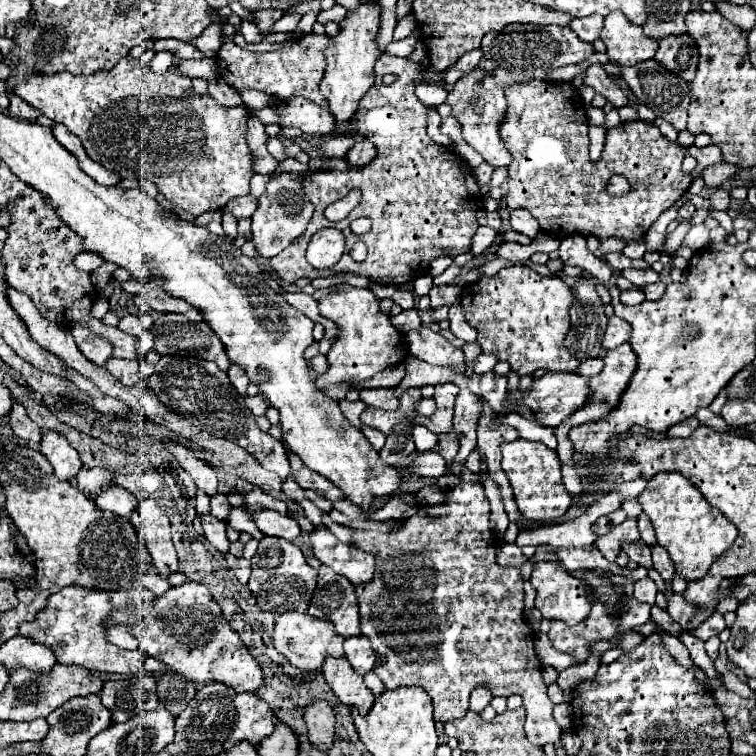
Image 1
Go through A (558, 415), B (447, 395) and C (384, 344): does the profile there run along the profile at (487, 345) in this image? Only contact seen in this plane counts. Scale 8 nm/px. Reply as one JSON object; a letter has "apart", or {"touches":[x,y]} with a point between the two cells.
{"A":{"touches":[561,371]},"B":"apart","C":"apart"}

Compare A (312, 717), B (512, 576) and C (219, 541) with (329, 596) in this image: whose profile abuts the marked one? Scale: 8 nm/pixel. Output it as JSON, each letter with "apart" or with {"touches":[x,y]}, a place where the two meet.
{"A":"apart","B":{"touches":[358,609]},"C":"apart"}

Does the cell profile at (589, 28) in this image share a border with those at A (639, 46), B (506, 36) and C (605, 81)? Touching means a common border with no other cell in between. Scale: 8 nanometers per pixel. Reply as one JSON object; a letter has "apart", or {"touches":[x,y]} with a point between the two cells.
{"A":{"touches":[601,27]},"B":{"touches":[577,36]},"C":"apart"}

